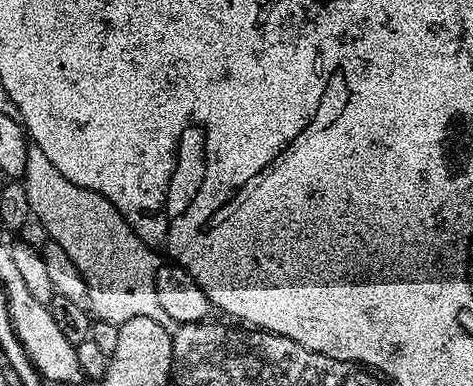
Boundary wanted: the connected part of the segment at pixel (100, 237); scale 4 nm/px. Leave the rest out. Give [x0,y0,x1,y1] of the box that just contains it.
[24,145,171,328]

